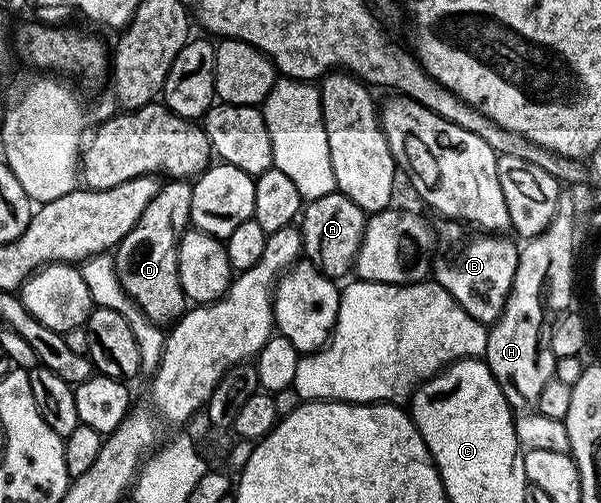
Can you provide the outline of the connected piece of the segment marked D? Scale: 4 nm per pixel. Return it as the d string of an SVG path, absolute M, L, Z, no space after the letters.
M170 179L159 184L156 199L144 207L144 215L140 215L136 227L124 235L112 253L120 287L124 287L153 325L173 326L188 308L178 270L178 241L190 225L193 190L193 184L186 179Z

